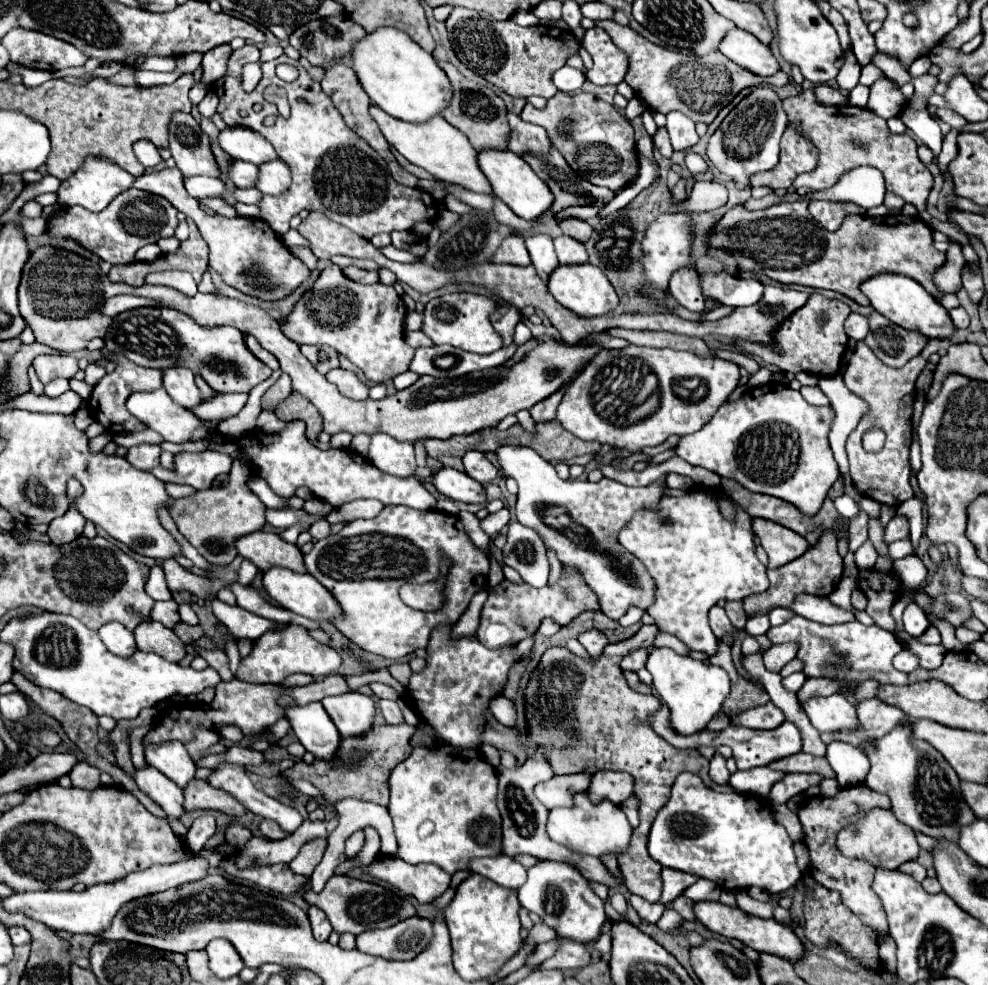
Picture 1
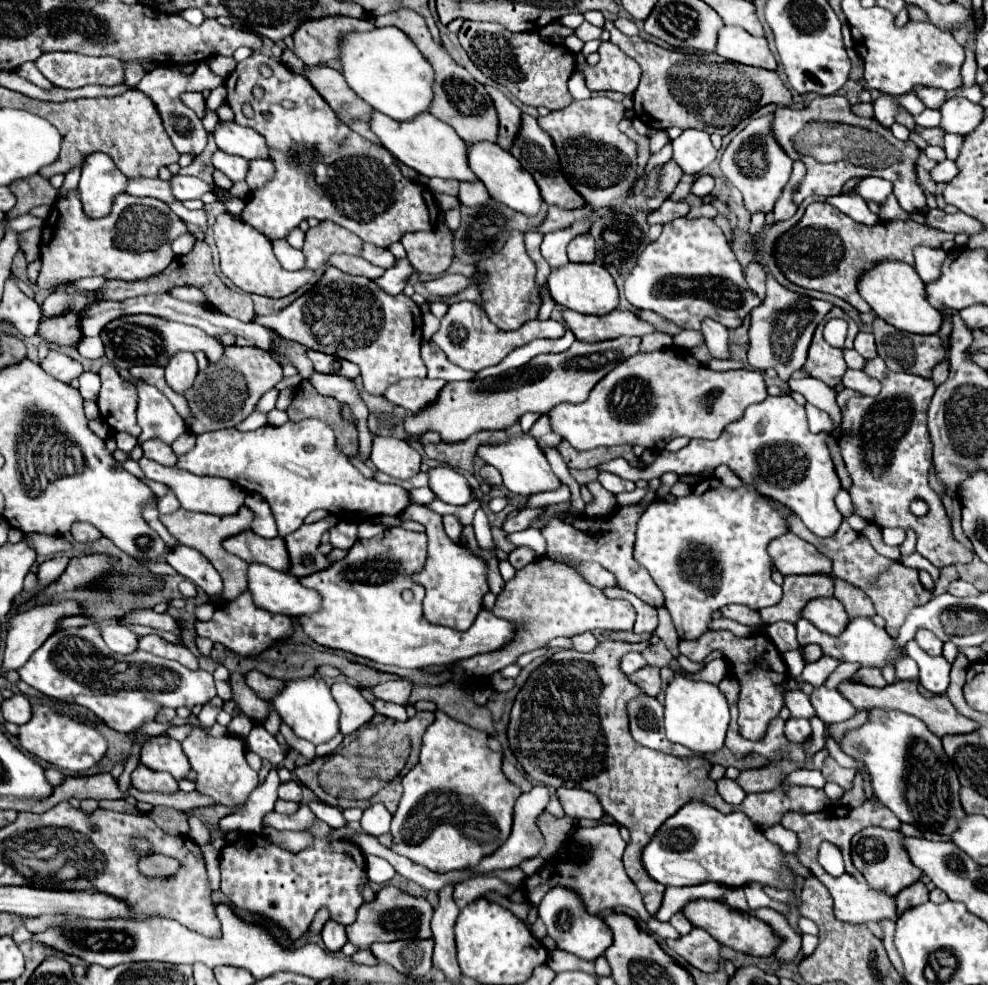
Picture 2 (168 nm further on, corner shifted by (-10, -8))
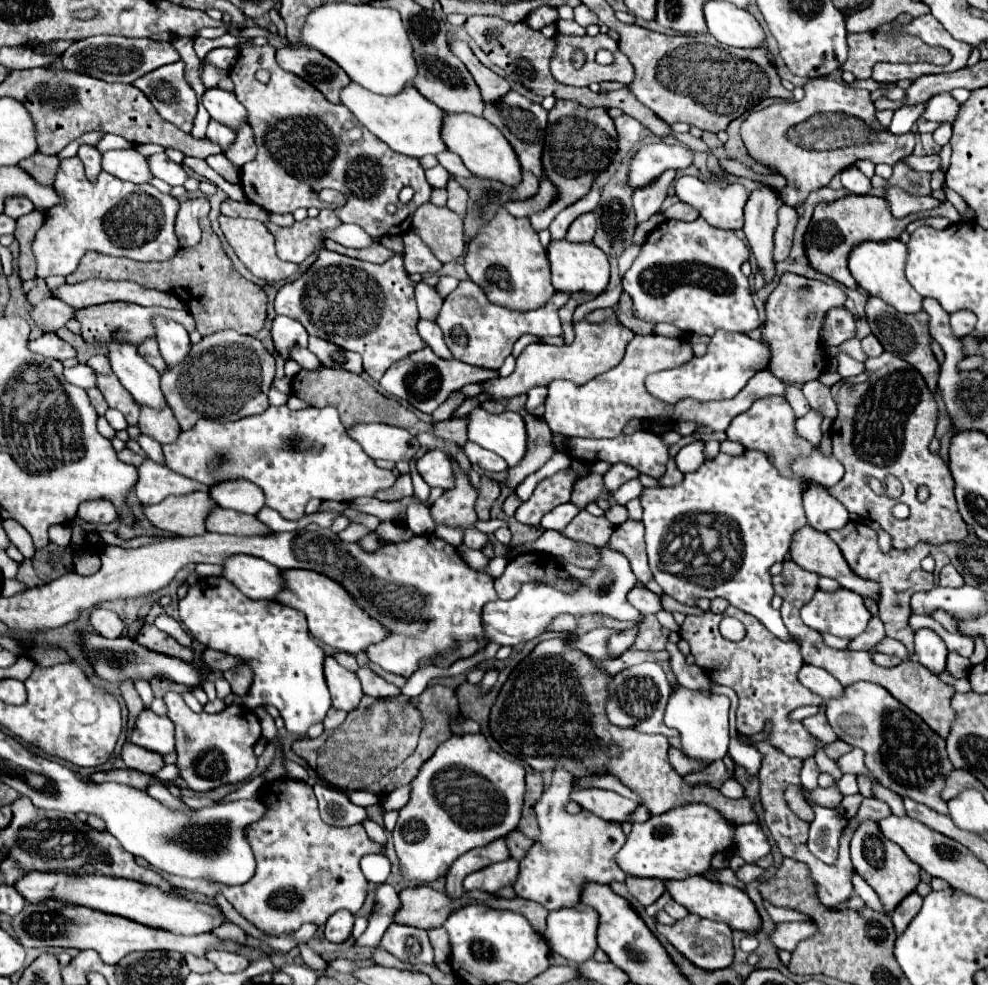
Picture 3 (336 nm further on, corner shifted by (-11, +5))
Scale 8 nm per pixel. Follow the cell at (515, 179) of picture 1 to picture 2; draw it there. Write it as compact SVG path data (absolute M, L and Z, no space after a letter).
M472 142L472 144L466 144L466 148L468 148L468 166L470 166L470 170L486 186L488 194L494 200L498 200L498 202L510 206L512 210L522 212L522 214L534 216L538 212L538 208L542 206L538 186L534 184L534 178L518 164L518 160L508 150L500 148L496 142Z

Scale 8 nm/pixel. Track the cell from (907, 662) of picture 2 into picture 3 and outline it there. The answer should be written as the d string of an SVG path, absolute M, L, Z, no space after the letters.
M883 639L879 645L877 645L877 651L879 653L887 653L887 655L895 655L895 657L899 657L899 659L909 659L909 651L907 651L907 647L903 645L903 643L899 643L899 641L895 641L895 639Z

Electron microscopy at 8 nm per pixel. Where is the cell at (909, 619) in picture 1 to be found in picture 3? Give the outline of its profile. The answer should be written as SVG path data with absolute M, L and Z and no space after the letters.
M919 629L915 633L915 661L923 663L931 673L941 673L945 669L947 659L947 647L945 641L933 631L933 629Z

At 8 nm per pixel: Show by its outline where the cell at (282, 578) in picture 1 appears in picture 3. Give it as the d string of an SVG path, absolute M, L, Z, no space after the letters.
M233 555L223 563L223 569L223 577L251 599L275 599L285 587L281 569L259 557Z

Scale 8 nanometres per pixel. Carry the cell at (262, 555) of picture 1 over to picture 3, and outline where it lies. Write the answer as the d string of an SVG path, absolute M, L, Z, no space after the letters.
M217 507L209 517L207 517L207 531L213 533L227 533L227 535L241 535L241 537L251 537L251 535L273 535L269 527L265 527L255 515L245 515L237 513L231 509L221 509Z

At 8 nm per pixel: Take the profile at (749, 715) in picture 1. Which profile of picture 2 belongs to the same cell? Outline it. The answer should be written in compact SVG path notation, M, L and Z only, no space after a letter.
M790 718L790 720L786 722L784 734L786 734L786 738L790 738L790 740L794 740L794 742L806 742L806 740L812 736L812 726L810 726L808 720Z

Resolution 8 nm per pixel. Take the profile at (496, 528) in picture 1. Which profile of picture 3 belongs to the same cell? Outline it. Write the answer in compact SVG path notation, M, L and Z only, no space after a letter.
M559 471L547 479L543 479L529 501L521 503L515 511L515 519L525 525L539 525L541 517L549 513L553 507L567 503L573 491L575 481L581 477L581 473L571 471Z

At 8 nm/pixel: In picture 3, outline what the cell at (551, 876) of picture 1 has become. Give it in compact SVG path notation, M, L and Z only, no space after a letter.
M579 903L575 907L551 911L543 937L551 951L563 955L567 961L583 963L597 951L597 927L599 915L591 907Z

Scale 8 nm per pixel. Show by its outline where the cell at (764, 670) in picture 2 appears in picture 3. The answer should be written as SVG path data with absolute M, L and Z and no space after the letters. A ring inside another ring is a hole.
M727 607L723 613L713 613L707 611L705 615L689 615L681 629L679 629L681 639L685 639L691 645L691 653L695 657L695 663L703 667L709 673L709 679L719 685L731 687L737 697L739 697L739 709L737 709L737 731L743 735L755 735L763 731L765 723L771 721L773 733L769 735L769 743L775 745L777 749L785 751L789 757L801 757L807 759L815 753L815 745L821 745L815 737L811 737L805 727L799 721L789 721L787 715L789 711L801 707L801 705L823 705L823 699L819 695L813 695L803 687L797 679L799 667L803 667L803 659L799 653L799 643L797 639L791 641L781 641L775 635L759 623L753 615L747 615L745 611L739 611L737 607ZM723 617L735 617L739 619L747 635L741 639L737 645L723 639L719 633L719 621ZM737 651L737 655L735 655Z

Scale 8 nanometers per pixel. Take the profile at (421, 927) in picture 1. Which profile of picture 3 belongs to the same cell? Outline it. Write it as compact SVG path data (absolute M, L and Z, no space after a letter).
M389 925L383 939L381 947L395 955L397 959L417 965L417 963L433 963L433 949L427 939L427 931L407 927L407 925Z

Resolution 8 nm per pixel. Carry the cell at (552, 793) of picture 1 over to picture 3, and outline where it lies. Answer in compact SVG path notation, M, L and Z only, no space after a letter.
M577 789L571 791L571 801L579 803L583 809L591 811L593 815L605 821L623 823L631 811L637 809L637 803L631 799L621 797L615 791L605 789Z

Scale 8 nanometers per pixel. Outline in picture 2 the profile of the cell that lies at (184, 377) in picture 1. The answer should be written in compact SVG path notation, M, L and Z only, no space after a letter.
M190 352L174 354L166 366L166 382L178 394L184 394L186 388L190 388L196 374L198 374L198 364L194 354Z

